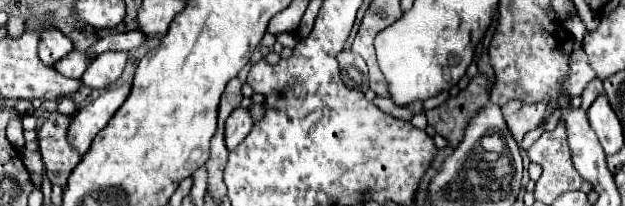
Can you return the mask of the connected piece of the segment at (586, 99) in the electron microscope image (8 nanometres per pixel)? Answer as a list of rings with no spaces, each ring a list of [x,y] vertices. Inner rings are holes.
[[[595,79],[595,81],[591,81],[591,83],[589,83],[589,89],[585,89],[585,91],[583,91],[583,95],[581,95],[581,107],[583,107],[585,111],[591,107],[593,99],[601,93],[601,89],[603,89],[601,81],[599,81],[599,79]],[[593,85],[595,85],[595,87],[593,87]]]

